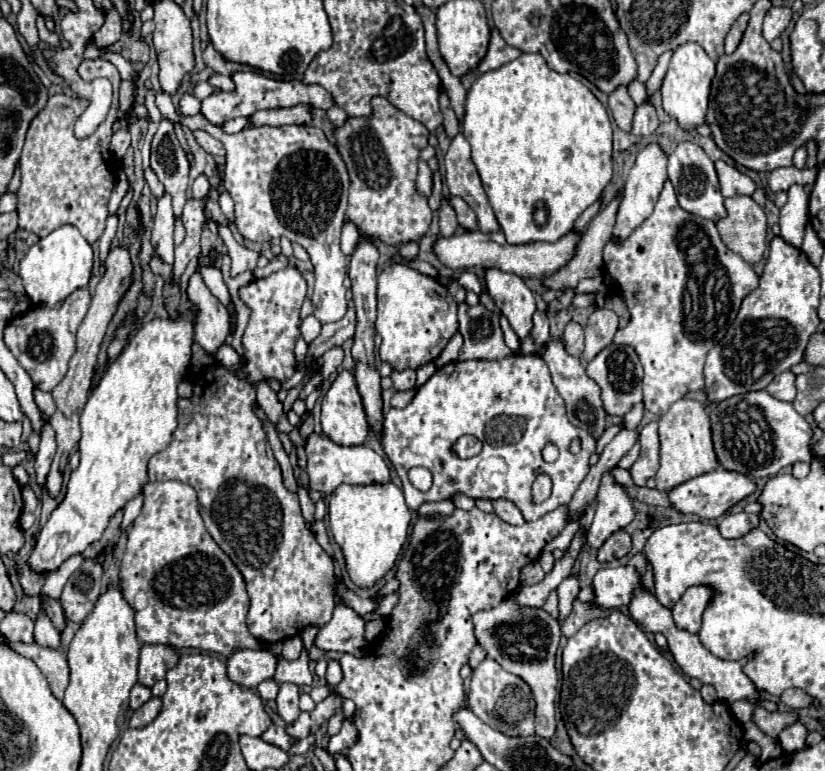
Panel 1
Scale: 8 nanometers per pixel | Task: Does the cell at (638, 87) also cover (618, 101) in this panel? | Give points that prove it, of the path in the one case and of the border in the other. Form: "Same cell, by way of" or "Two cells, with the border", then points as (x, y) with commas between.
Two cells, with the border (627, 87), (628, 94), (630, 94), (630, 98), (632, 98), (634, 104), (636, 104), (637, 107)

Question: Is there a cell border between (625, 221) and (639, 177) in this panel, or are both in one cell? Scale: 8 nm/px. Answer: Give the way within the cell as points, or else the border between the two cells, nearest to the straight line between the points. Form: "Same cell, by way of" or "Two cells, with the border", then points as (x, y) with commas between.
Same cell, by way of (623, 217), (642, 194)

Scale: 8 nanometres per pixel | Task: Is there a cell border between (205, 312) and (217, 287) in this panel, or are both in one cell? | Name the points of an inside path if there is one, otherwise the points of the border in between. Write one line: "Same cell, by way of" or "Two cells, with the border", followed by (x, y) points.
Two cells, with the border (200, 269), (204, 284), (208, 286), (210, 292), (222, 304), (226, 305), (231, 317)

